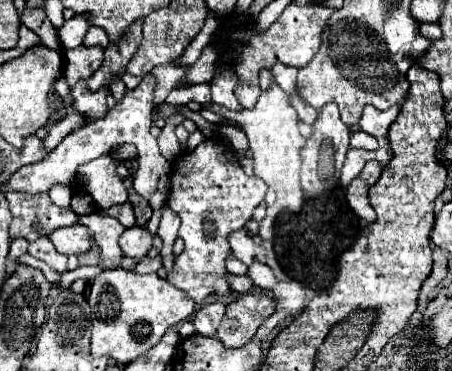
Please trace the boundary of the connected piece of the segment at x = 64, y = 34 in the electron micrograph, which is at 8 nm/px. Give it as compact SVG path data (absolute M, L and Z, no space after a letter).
M74 16L74 18L66 20L64 26L58 30L60 44L66 50L78 48L82 44L82 38L84 38L84 34L86 34L88 28L90 28L90 22L86 22L86 18L82 18L82 16Z

